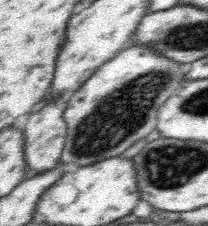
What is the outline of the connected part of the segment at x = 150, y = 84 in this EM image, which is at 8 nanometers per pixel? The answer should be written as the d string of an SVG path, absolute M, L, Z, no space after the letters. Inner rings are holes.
M154 41L139 42L121 50L113 59L97 69L74 94L69 95L64 113L69 133L65 151L60 159L65 163L77 163L80 166L91 165L101 159L119 156L123 151L127 151L132 143L146 138L158 126L159 109L189 81L186 77L189 70L189 63L181 63L163 55Z

